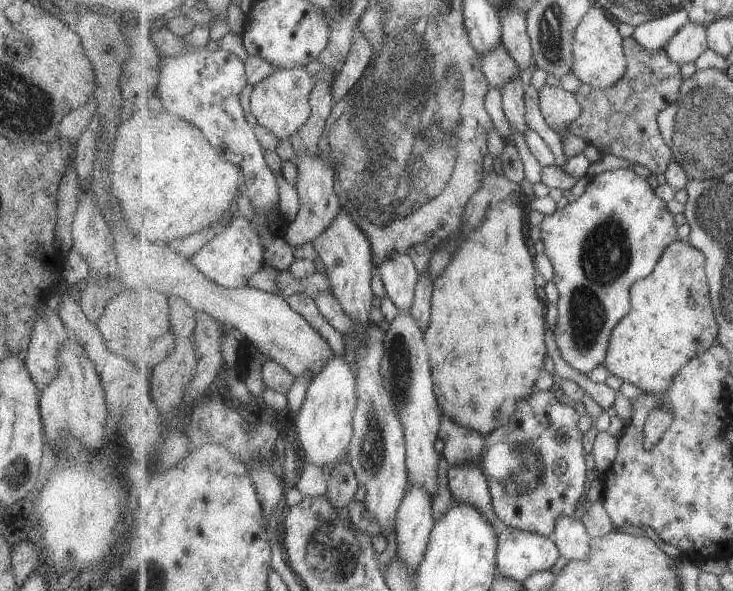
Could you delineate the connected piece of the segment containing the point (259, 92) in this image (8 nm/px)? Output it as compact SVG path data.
M309 67L278 68L267 80L254 87L250 97L250 113L257 118L257 123L270 130L279 142L291 139L311 118L310 95L315 85Z

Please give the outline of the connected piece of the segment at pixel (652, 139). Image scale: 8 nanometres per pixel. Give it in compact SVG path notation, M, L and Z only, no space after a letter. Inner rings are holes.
M633 35L624 39L624 47L628 57L628 71L625 76L617 84L606 89L593 88L582 83L576 93L582 113L570 124L567 130L573 135L585 137L585 140L594 145L603 156L615 155L625 158L634 164L646 167L655 175L663 175L675 156L674 150L662 135L659 116L660 112L673 104L680 95L681 85L684 83L683 76L681 76L681 66L672 60L665 48L650 51Z

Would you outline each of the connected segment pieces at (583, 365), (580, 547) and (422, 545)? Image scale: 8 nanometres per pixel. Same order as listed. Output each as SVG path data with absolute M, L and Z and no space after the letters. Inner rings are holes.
M617 169L590 178L585 192L576 201L546 215L539 227L544 253L554 266L552 280L560 292L557 303L559 313L554 328L557 344L563 358L573 368L589 374L599 364L603 366L612 332L631 312L633 284L647 278L655 270L665 249L681 240L675 216L669 212L667 202L655 194L653 186L645 178L627 169Z
M579 515L562 516L550 539L557 544L562 556L569 561L590 559L593 538Z
M409 485L397 515L398 556L417 574L436 525L431 512L431 500L425 489Z

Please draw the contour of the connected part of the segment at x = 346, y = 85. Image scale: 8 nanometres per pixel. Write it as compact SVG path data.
M357 33L352 50L348 54L348 60L340 70L332 84L332 93L335 100L339 102L349 94L349 91L361 80L363 73L367 70L374 55L373 45L366 36Z

